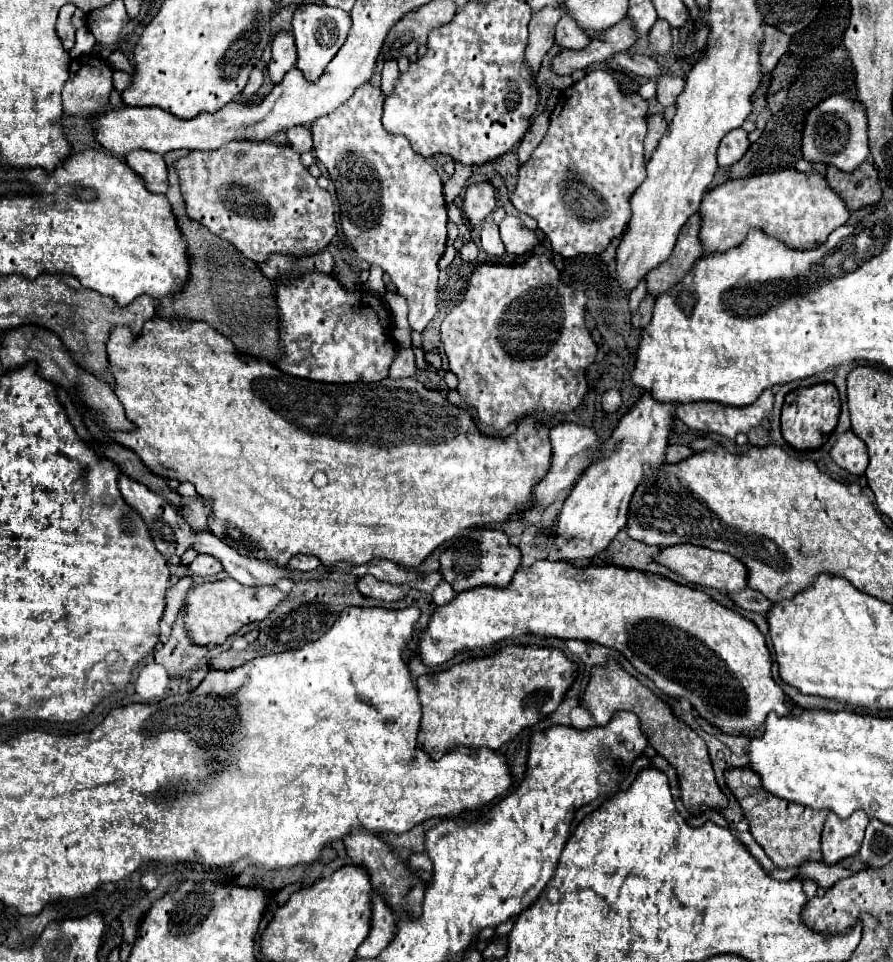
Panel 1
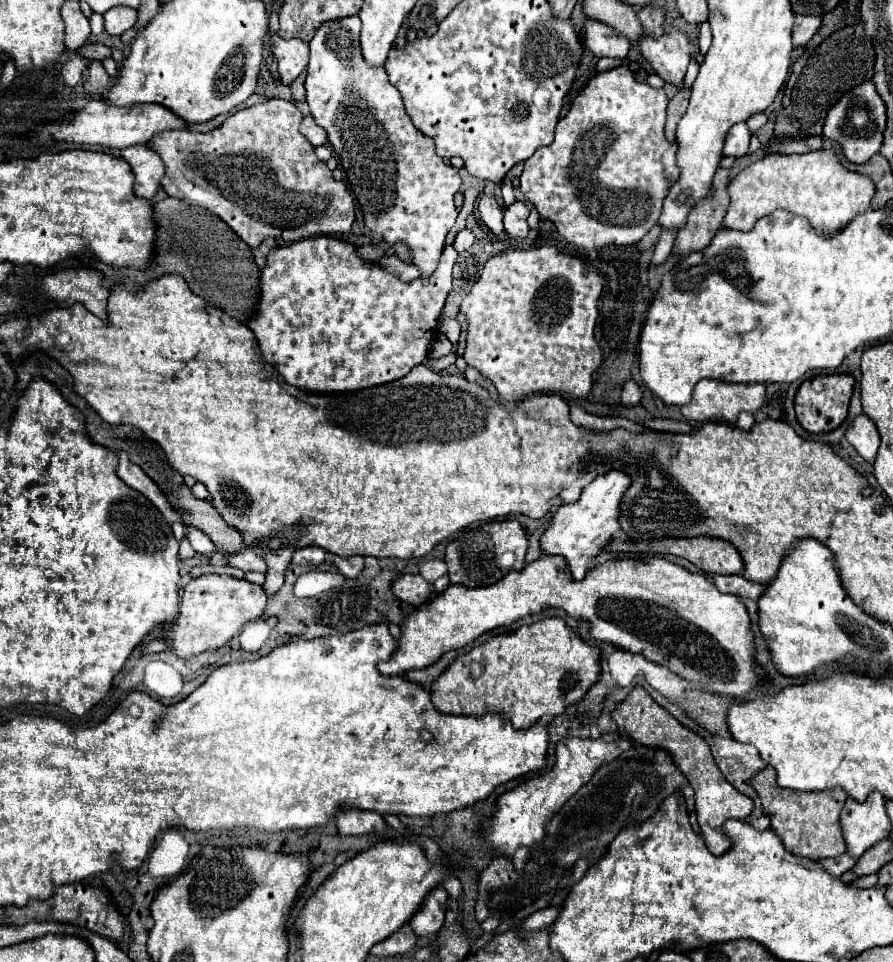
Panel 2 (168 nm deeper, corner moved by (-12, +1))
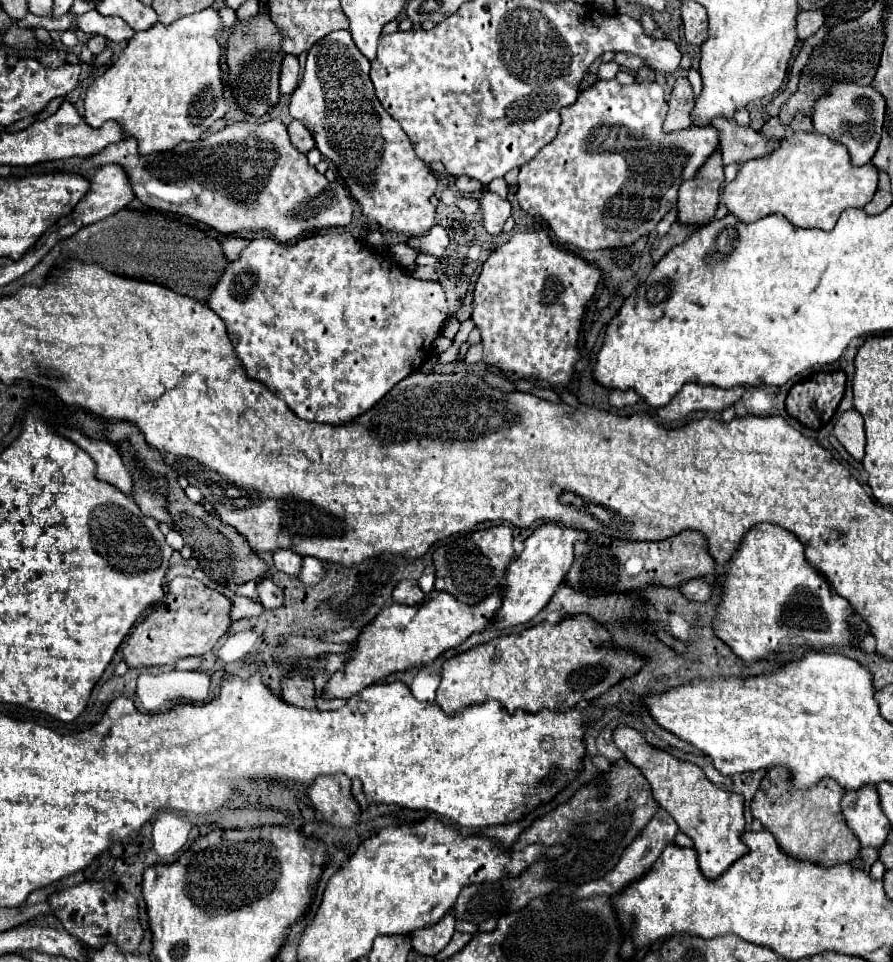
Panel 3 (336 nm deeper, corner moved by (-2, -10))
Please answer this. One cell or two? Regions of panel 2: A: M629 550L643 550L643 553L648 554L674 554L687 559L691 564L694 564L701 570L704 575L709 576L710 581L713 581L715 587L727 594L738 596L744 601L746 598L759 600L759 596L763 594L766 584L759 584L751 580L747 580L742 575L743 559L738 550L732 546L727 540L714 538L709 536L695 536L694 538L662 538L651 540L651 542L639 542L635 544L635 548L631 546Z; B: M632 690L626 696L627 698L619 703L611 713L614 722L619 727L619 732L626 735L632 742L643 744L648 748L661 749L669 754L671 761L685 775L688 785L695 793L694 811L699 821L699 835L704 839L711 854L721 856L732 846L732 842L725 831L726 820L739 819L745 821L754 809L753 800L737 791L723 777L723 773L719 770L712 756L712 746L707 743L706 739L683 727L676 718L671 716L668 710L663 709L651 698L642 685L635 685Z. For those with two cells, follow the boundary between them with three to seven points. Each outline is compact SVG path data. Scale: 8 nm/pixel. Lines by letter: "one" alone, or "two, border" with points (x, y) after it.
A: two, border (741, 573), (713, 573), (709, 576)
B: one

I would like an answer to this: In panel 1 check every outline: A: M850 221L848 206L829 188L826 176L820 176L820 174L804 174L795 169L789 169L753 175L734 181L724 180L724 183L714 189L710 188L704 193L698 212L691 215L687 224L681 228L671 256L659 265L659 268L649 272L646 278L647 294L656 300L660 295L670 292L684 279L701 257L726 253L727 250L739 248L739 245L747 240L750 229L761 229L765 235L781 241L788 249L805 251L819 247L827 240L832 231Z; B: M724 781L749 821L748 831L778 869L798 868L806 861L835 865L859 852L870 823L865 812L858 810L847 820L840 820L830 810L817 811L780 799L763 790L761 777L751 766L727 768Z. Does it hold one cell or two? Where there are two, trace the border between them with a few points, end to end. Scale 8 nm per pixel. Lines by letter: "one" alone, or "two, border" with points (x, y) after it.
A: two, border (698, 212), (698, 240), (704, 255)
B: two, border (830, 812), (823, 823), (819, 841), (821, 861)

